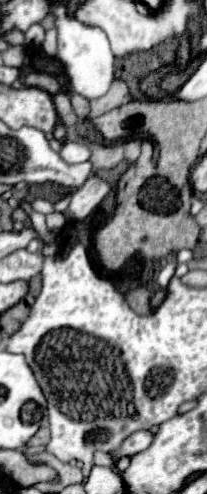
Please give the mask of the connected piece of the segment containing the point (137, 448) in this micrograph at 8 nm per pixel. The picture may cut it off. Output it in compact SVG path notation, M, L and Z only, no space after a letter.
M146 430L130 434L130 436L128 436L128 438L126 438L126 440L116 448L116 450L110 452L110 456L112 456L112 460L114 460L112 470L114 470L118 476L122 476L122 472L116 468L116 462L118 462L120 458L124 458L124 456L134 456L134 454L146 450L146 448L150 446L150 440L152 440L152 434L146 432Z

